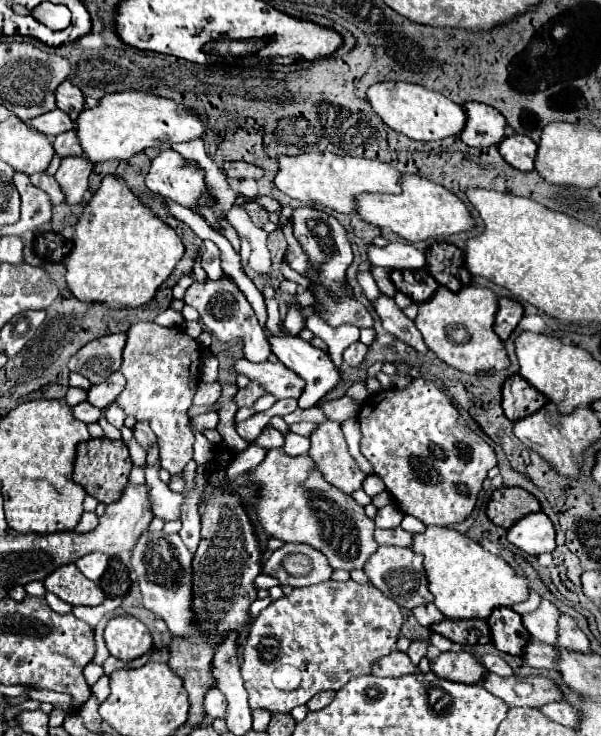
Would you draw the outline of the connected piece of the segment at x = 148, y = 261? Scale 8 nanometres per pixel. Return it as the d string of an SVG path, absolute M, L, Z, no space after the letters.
M119 175L103 177L97 193L85 205L73 239L73 251L67 261L67 287L81 301L105 301L109 307L139 307L153 299L157 287L173 273L185 253L181 237L163 223L125 183Z

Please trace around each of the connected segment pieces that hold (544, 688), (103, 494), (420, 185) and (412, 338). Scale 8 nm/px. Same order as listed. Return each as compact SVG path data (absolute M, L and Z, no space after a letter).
M485 673L485 689L501 697L509 707L541 707L543 703L561 701L561 691L551 679L545 677L497 677Z
M107 437L89 439L77 445L77 459L73 469L73 479L79 483L89 495L93 495L101 503L113 503L121 497L125 485L129 483L129 473L133 463L129 459L129 449L123 441L111 441Z
M401 175L401 189L403 191L399 195L359 193L355 197L357 215L367 223L377 225L379 229L391 229L407 241L423 241L429 237L453 235L473 227L473 219L463 201L445 187L419 175Z
M379 293L379 297L373 299L371 305L373 305L373 309L377 311L377 315L381 317L383 327L385 327L391 335L395 335L395 337L401 339L403 343L411 345L413 349L417 349L417 351L421 351L421 353L427 353L427 345L423 343L423 337L421 337L421 333L417 331L415 323L403 315L403 311L395 305L395 301L393 301L391 297Z

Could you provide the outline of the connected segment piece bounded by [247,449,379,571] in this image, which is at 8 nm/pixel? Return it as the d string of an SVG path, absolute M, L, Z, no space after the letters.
M269 449L265 459L247 473L257 487L253 499L257 521L269 537L309 543L329 559L333 569L345 571L361 569L367 557L377 551L379 545L373 539L373 519L365 515L363 507L351 495L329 485L309 455L291 457L281 449Z

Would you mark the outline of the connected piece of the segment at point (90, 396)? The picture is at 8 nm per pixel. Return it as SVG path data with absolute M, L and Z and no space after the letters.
M115 371L105 383L91 385L91 389L87 391L87 401L99 409L107 407L117 399L123 387L125 387L125 377L119 371Z

